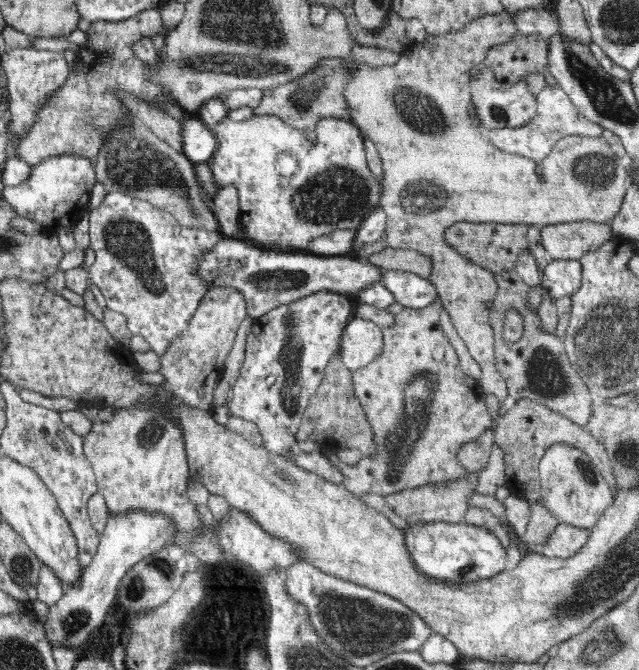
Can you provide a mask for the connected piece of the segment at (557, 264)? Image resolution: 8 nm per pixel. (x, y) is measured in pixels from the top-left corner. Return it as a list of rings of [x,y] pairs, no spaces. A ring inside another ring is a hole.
[[[554,260],[544,266],[541,286],[554,298],[572,296],[582,284],[582,265],[578,260]]]

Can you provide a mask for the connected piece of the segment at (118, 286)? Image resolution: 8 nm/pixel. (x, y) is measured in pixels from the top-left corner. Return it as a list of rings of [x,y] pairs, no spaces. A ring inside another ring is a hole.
[[[122,192],[107,193],[98,207],[88,208],[85,214],[89,218],[89,246],[96,254],[95,263],[88,272],[81,266],[66,271],[65,286],[83,296],[90,284],[96,284],[107,302],[107,309],[123,314],[132,335],[144,337],[151,352],[162,357],[169,345],[187,332],[204,294],[208,292],[208,285],[198,277],[196,266],[198,258],[204,252],[210,252],[222,235],[180,226],[169,212]]]

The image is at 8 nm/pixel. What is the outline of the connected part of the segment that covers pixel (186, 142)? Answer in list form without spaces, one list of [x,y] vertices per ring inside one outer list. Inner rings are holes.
[[[189,112],[187,121],[182,122],[182,154],[190,162],[209,164],[218,148],[213,131],[197,116],[197,112]]]

